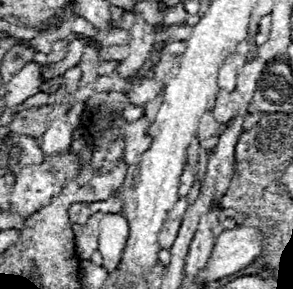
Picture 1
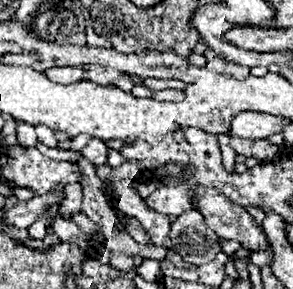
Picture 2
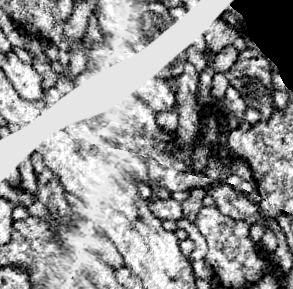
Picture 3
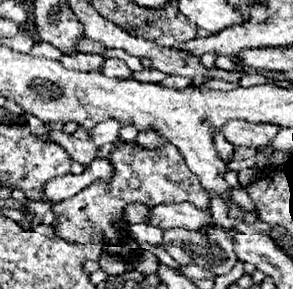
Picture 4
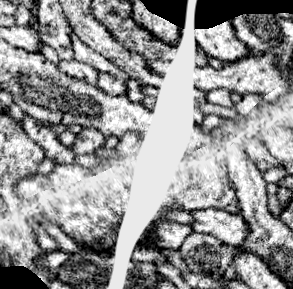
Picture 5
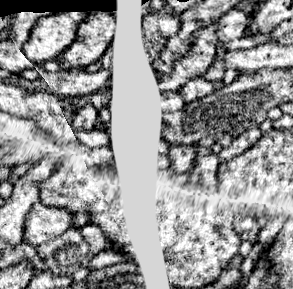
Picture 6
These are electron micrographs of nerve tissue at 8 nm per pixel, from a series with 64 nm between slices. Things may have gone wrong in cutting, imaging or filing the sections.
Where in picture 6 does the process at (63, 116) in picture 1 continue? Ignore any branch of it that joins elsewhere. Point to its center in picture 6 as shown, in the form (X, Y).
(48, 222)

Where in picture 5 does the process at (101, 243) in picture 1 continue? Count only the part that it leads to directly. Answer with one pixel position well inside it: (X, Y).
(286, 148)

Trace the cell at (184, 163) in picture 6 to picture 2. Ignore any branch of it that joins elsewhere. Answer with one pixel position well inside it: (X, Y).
(97, 152)

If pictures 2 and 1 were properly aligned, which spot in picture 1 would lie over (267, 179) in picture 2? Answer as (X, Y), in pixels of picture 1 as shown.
(58, 243)

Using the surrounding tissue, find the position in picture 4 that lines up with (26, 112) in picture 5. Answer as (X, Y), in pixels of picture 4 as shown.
(41, 115)

